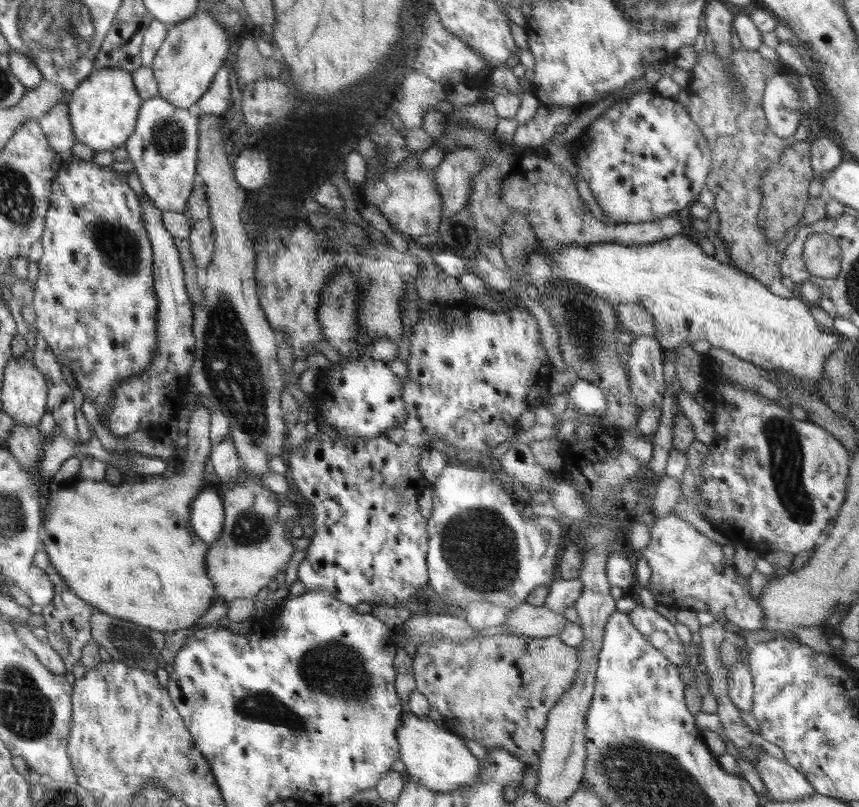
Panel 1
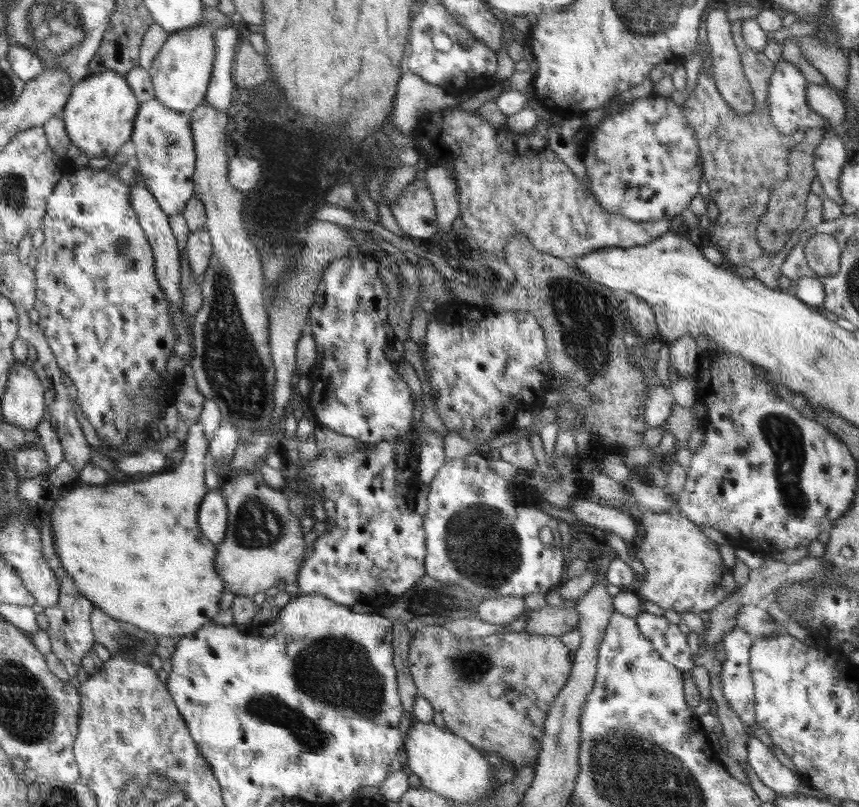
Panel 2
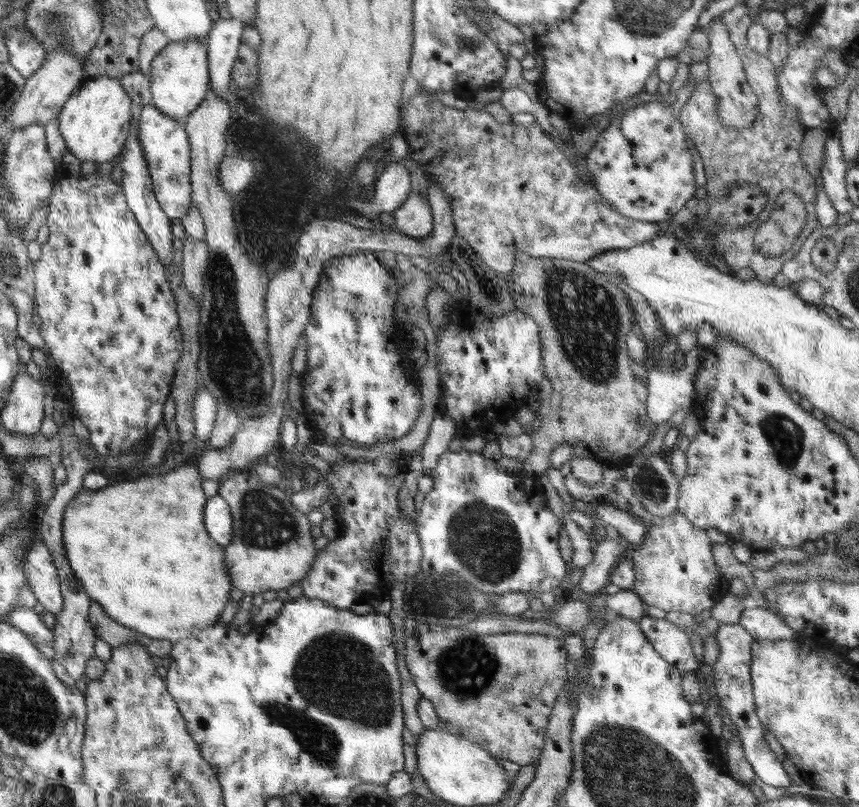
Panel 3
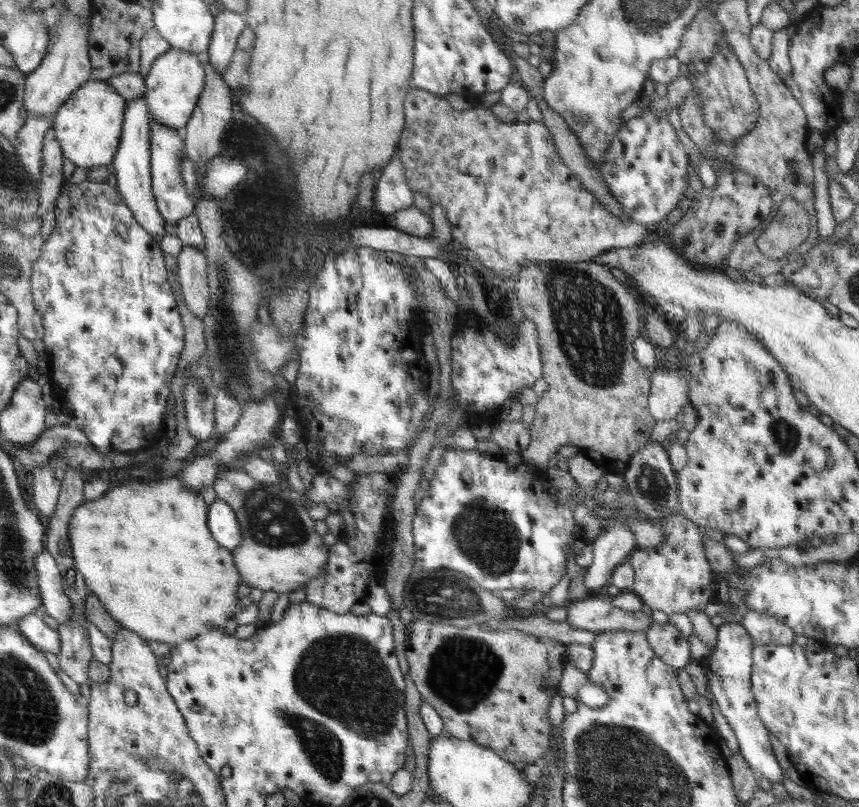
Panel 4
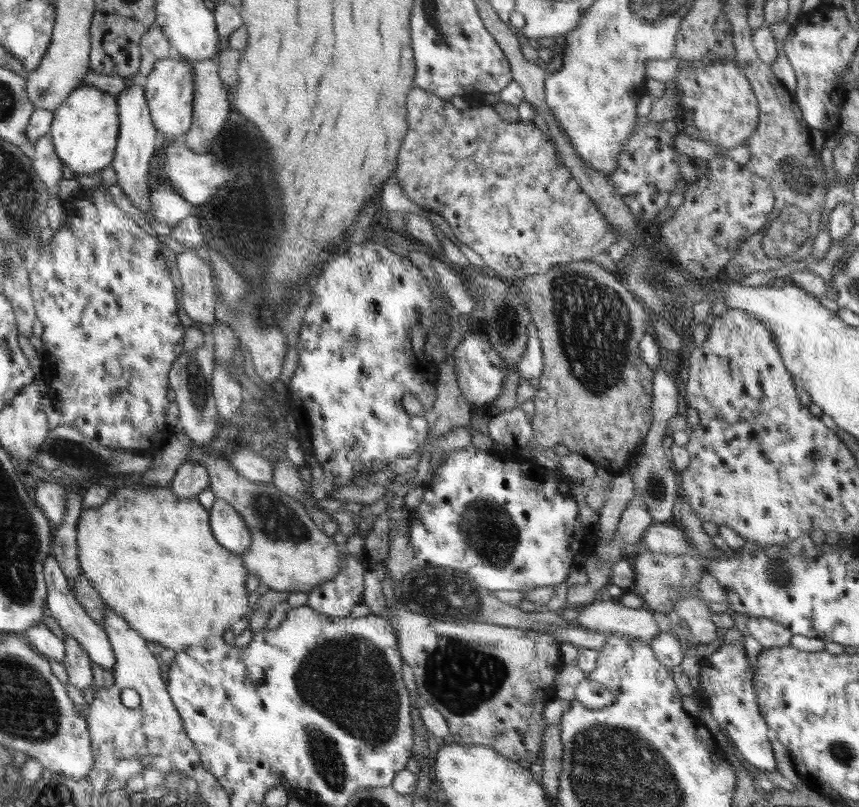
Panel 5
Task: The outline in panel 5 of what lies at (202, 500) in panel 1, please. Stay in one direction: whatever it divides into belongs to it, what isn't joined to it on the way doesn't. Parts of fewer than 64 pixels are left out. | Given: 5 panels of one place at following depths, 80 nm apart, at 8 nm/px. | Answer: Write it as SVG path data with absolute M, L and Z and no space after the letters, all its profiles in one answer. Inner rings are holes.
M215 499L210 508L210 524L218 544L224 548L241 555L251 547L252 536L244 517L224 499Z

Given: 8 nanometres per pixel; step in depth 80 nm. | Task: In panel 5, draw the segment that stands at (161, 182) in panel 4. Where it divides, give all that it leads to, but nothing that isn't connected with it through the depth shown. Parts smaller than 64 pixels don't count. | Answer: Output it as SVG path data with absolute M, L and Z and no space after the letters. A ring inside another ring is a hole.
M158 183L153 188L150 206L156 225L175 225L189 218L194 210L194 205L190 204L190 201L166 183Z

